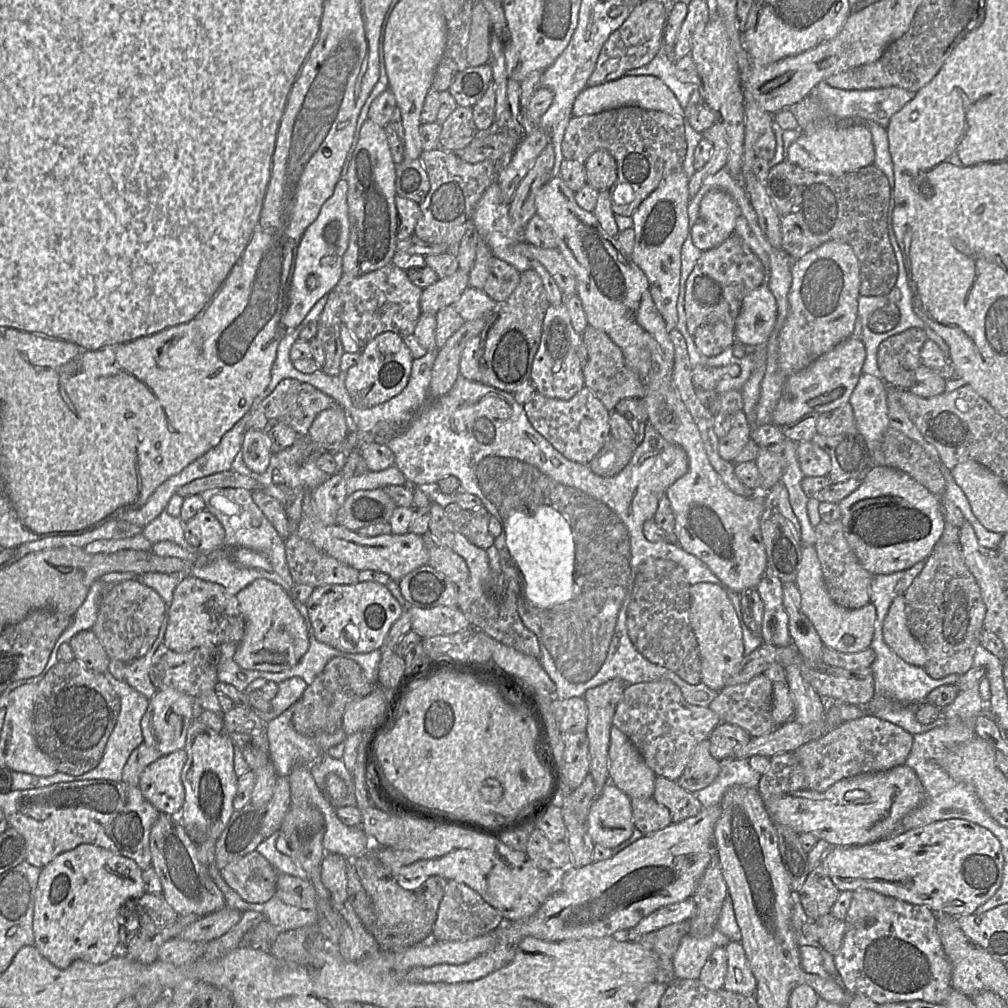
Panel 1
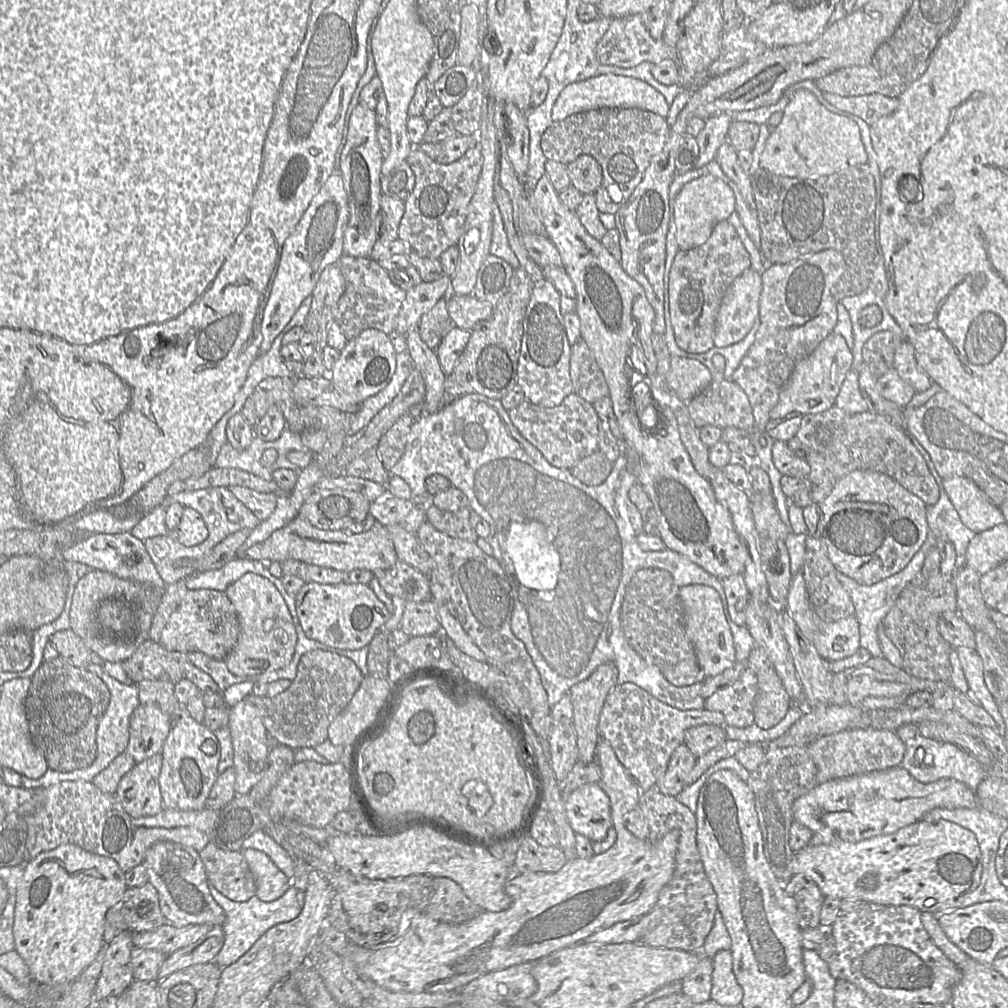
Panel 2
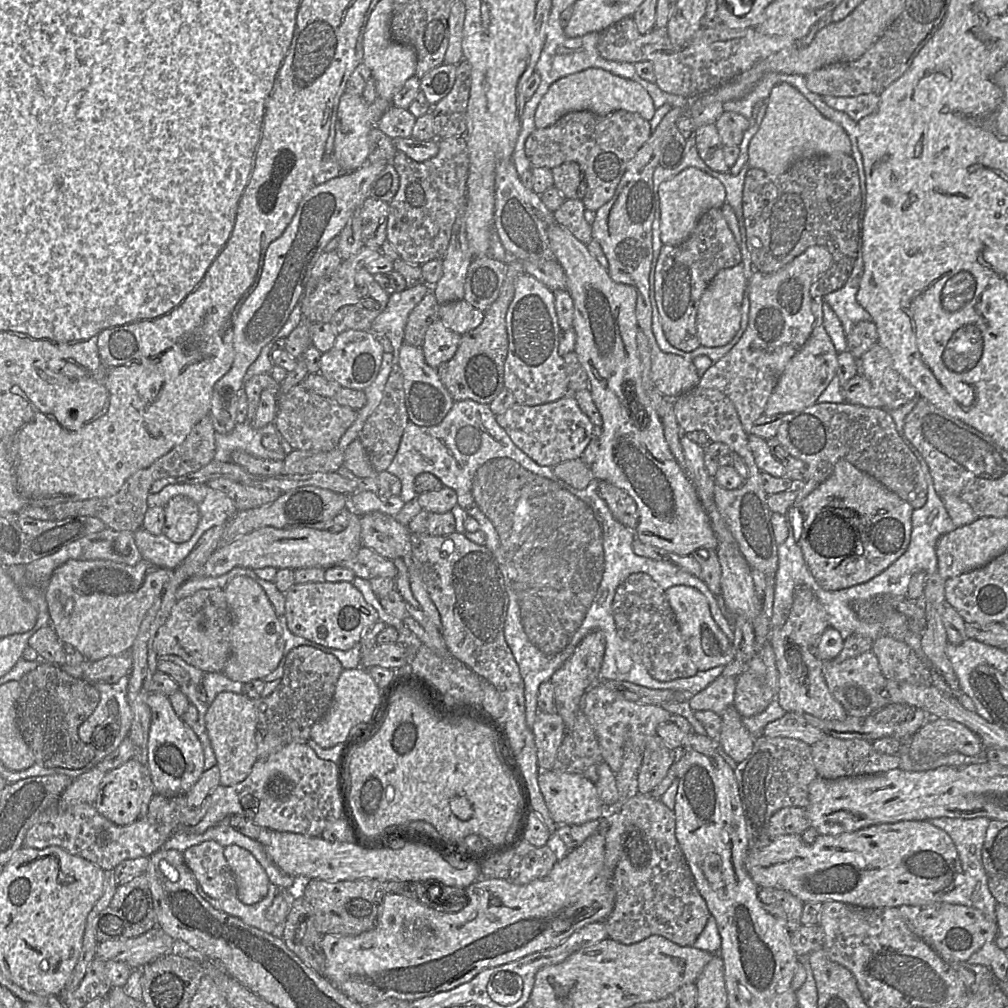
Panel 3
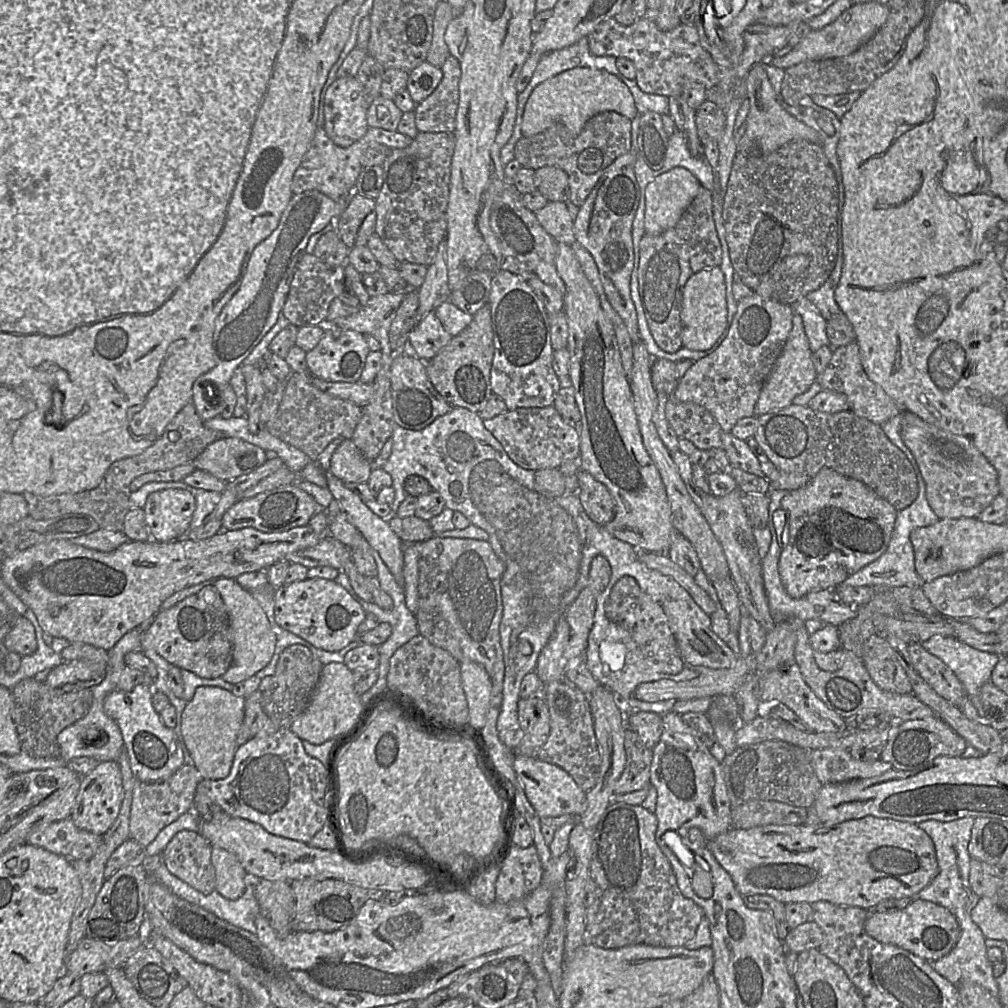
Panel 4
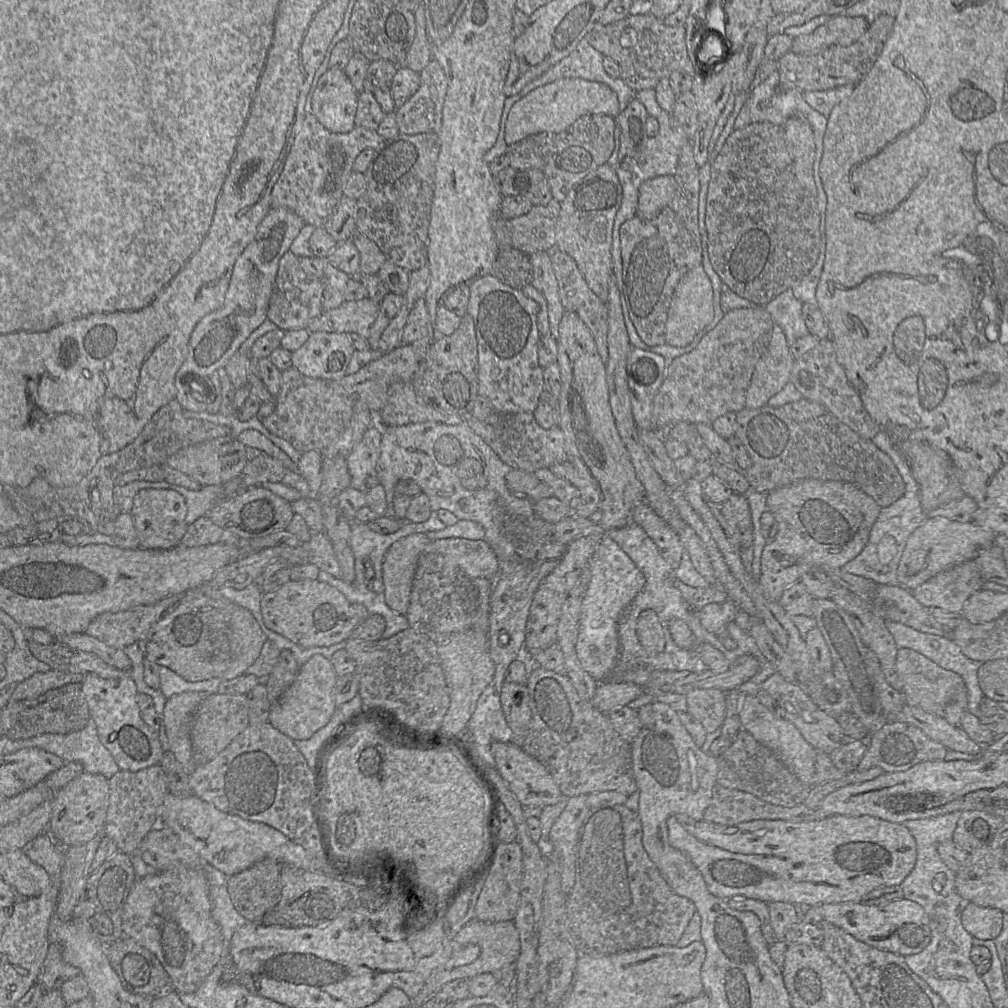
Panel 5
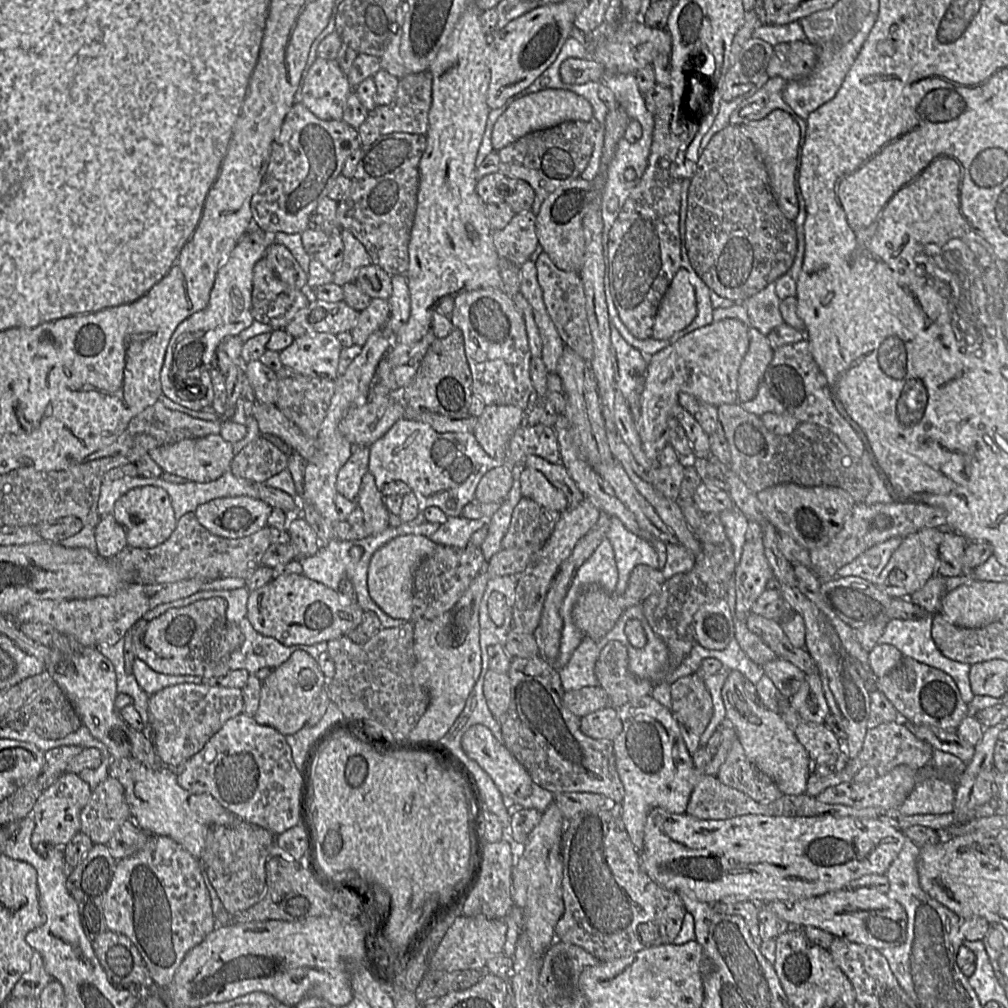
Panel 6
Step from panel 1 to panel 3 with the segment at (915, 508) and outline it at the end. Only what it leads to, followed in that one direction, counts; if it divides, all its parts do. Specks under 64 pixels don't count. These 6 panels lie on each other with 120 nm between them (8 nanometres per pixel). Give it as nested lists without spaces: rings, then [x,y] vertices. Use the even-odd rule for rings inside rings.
[[[839,460],[832,474],[795,506],[801,507],[804,517],[798,544],[817,586],[823,590],[842,589],[869,581],[896,561],[909,546],[914,508],[847,461]]]

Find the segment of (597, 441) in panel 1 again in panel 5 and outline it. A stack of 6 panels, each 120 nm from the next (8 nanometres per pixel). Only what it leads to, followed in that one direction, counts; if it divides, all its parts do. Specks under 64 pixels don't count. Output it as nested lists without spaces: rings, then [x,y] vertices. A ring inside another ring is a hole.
[[[533,412],[511,413],[502,415],[498,424],[490,425],[473,417],[465,420],[472,430],[478,434],[512,469],[534,473],[539,469],[569,460],[567,441],[559,427],[542,428],[534,419]]]

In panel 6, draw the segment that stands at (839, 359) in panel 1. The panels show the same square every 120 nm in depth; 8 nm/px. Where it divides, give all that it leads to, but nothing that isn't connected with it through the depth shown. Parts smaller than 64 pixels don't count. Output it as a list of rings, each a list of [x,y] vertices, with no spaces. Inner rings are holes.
[[[750,328],[749,338],[749,348],[739,369],[739,402],[748,402],[757,395],[764,371],[774,354],[767,334],[761,333],[756,328]]]

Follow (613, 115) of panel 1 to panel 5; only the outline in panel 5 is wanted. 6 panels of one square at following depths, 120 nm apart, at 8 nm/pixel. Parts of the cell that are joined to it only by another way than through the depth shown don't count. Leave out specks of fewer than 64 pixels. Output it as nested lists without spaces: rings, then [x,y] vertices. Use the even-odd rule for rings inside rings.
[[[587,115],[576,120],[565,131],[532,135],[508,146],[505,156],[516,171],[539,170],[544,173],[557,202],[564,200],[570,189],[610,159],[615,146],[615,117]]]

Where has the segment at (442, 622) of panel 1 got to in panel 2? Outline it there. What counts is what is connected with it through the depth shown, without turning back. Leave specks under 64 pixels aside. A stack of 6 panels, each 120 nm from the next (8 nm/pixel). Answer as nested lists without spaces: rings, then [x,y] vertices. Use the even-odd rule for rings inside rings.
[[[406,602],[399,629],[409,637],[441,634],[435,603]]]

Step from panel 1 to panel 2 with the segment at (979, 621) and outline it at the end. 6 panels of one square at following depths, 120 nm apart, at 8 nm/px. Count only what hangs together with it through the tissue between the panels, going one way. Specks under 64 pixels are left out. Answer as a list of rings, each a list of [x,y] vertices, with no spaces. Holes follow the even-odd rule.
[[[919,572],[882,620],[886,636],[901,652],[903,666],[899,668],[918,678],[950,682],[949,656],[955,648],[938,630],[939,617],[946,611],[958,612],[956,583],[940,572],[933,575]]]

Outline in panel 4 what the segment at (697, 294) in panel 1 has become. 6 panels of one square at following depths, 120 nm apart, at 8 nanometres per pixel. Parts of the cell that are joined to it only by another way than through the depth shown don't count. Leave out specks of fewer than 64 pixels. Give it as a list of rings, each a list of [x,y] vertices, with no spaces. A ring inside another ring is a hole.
[[[705,187],[700,189],[673,228],[641,238],[635,269],[640,301],[650,332],[662,350],[674,353],[683,348],[681,310],[686,282],[703,269],[719,267],[722,257],[722,245],[713,218],[713,194]]]

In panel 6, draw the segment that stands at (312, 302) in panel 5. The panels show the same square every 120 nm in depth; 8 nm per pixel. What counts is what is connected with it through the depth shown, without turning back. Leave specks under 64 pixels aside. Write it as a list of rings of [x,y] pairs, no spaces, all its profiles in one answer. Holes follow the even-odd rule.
[[[264,257],[255,264],[251,298],[251,313],[254,321],[268,324],[274,330],[284,329],[295,314],[307,307],[313,299],[308,285],[298,289],[283,282],[275,275],[269,262]]]

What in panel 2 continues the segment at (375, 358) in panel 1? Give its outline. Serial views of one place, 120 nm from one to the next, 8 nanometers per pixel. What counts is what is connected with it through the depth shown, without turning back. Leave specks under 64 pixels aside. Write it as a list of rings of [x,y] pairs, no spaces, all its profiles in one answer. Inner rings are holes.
[[[367,329],[348,340],[339,357],[328,371],[329,379],[355,400],[363,402],[384,389],[391,381],[397,366],[397,352],[389,336],[377,329]]]

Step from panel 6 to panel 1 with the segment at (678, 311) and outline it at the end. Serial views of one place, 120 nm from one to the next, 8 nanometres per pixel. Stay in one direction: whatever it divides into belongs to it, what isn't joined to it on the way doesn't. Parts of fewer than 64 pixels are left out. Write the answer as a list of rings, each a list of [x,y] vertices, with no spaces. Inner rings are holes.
[[[767,285],[754,289],[743,299],[736,319],[736,343],[751,347],[766,344],[774,330],[777,317],[777,300]]]

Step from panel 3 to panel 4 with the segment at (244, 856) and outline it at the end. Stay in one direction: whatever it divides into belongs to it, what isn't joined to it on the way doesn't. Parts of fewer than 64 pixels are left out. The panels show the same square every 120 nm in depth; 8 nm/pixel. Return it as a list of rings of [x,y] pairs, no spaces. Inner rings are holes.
[[[213,847],[211,862],[215,869],[215,891],[230,900],[240,898],[253,879],[250,879],[238,857],[225,849]]]

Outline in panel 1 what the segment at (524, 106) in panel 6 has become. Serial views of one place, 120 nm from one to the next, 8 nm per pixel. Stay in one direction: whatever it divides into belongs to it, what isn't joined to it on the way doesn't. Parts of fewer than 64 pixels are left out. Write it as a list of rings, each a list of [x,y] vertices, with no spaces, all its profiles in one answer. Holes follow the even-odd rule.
[[[652,75],[623,76],[604,84],[585,87],[575,98],[571,118],[598,114],[621,107],[639,107],[646,110],[661,111],[672,116],[684,116],[681,106],[673,91],[663,80]]]

